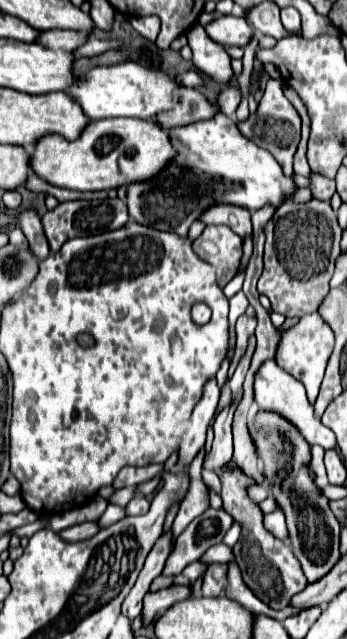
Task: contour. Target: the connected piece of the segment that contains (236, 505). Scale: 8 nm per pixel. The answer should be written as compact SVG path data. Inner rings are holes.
M228 462L222 468L214 470L222 482L222 500L224 500L224 510L228 514L234 516L234 522L238 522L242 526L242 534L240 540L234 546L234 558L242 570L242 578L246 582L246 586L262 600L266 602L270 608L274 610L282 610L288 606L290 598L298 592L302 592L306 588L306 580L304 580L304 572L300 572L300 562L296 560L296 556L290 552L288 546L282 544L282 540L278 540L270 530L264 528L262 518L264 512L260 510L258 502L252 500L248 496L248 488L256 486L256 480L250 478L248 474L244 474L244 470L234 464Z

